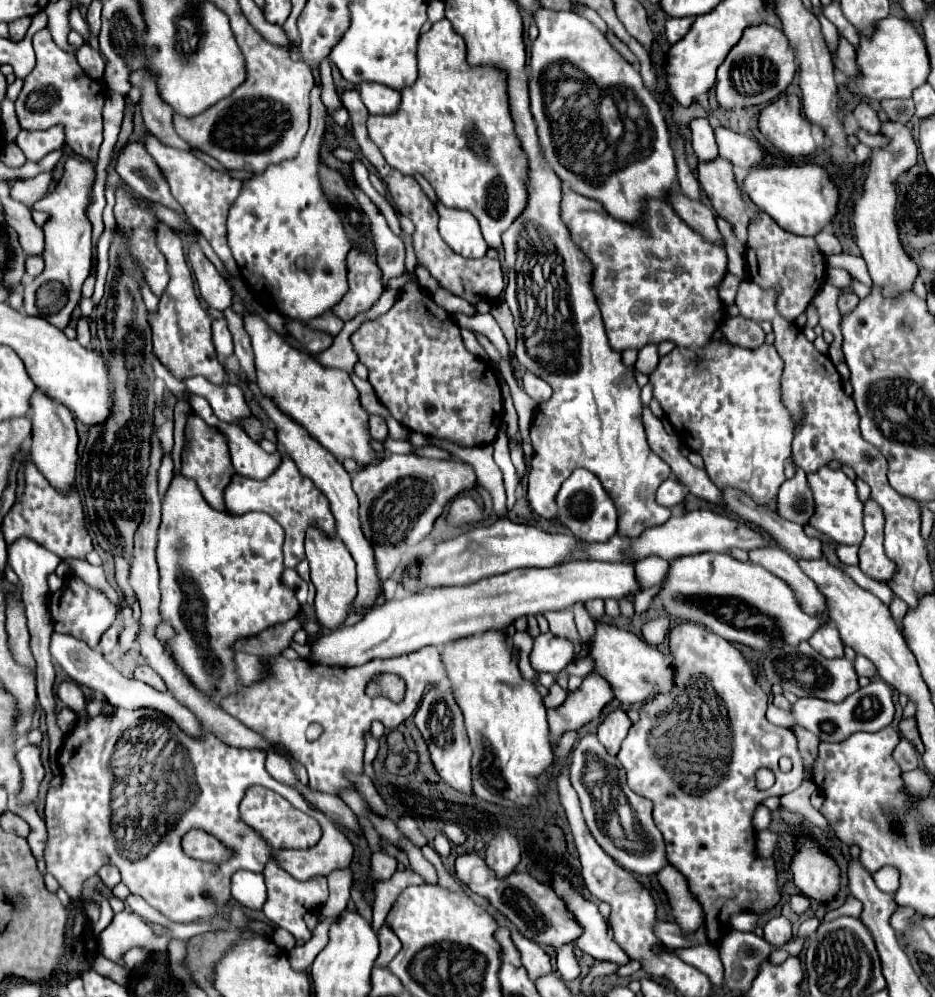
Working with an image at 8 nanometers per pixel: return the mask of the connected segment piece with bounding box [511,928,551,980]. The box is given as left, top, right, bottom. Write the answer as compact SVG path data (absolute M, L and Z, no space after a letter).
M511 930L511 940L517 946L519 954L521 954L521 962L529 974L531 980L545 976L551 972L551 958L547 956L547 952L533 940L525 938L519 930Z

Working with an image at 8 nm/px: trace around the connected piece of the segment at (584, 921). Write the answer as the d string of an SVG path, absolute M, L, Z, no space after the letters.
M553 876L553 888L557 890L557 894L561 894L561 898L565 898L565 904L569 906L569 910L573 910L575 918L581 922L581 926L585 930L585 934L577 940L577 946L585 954L593 956L595 960L615 962L619 966L627 964L629 956L613 940L609 922L607 922L607 918L601 916L597 906L593 902L585 900L579 892L575 892L571 882L565 880L563 876Z

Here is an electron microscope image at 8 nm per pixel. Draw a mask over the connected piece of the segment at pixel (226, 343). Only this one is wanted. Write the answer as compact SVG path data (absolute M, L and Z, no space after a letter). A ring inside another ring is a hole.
M213 320L213 344L217 354L221 354L223 358L229 358L233 354L233 340L225 320Z

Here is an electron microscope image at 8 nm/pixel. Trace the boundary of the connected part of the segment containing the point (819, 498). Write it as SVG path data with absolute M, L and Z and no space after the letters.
M827 466L817 470L815 474L809 474L807 478L815 496L815 516L811 518L811 526L837 544L859 546L865 532L863 532L863 504L857 498L855 482L849 480L841 470L831 470Z

